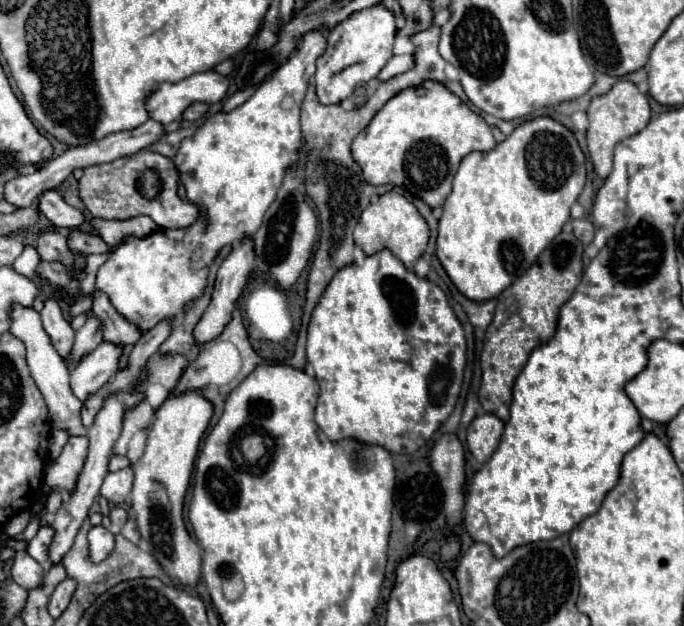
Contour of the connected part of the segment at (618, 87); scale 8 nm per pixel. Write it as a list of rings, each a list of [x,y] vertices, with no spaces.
[[[620,80],[618,84],[612,86],[612,90],[604,96],[598,96],[592,100],[588,108],[588,152],[590,152],[590,162],[600,178],[606,178],[612,168],[612,156],[614,156],[614,146],[622,142],[626,136],[634,136],[634,132],[640,132],[646,128],[650,120],[650,106],[648,98],[640,94],[636,84],[628,80]]]

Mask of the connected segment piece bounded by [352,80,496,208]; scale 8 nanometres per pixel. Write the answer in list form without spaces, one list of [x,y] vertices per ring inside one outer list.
[[[428,80],[418,88],[406,88],[396,94],[392,100],[384,104],[384,108],[372,118],[372,122],[362,130],[354,144],[352,156],[362,168],[364,180],[368,184],[394,184],[404,186],[412,196],[426,202],[430,208],[442,206],[448,194],[452,192],[452,178],[458,170],[460,160],[470,152],[490,152],[496,146],[496,140],[490,132],[490,126],[484,122],[482,116],[472,112],[456,94],[452,94],[440,82]]]

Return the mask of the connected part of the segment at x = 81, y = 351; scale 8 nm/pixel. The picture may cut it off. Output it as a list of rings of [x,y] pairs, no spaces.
[[[88,318],[86,324],[76,332],[76,342],[74,342],[74,348],[70,352],[70,356],[66,358],[66,362],[76,362],[80,360],[84,354],[92,352],[98,344],[104,342],[104,336],[102,336],[102,322],[98,318]]]

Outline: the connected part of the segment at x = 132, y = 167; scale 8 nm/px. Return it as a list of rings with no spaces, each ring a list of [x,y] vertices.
[[[140,150],[134,156],[86,168],[84,176],[78,182],[78,190],[86,208],[96,218],[128,220],[146,214],[160,228],[188,228],[196,222],[200,212],[196,210],[194,204],[182,202],[178,198],[176,184],[178,184],[178,170],[170,158],[152,150]]]

